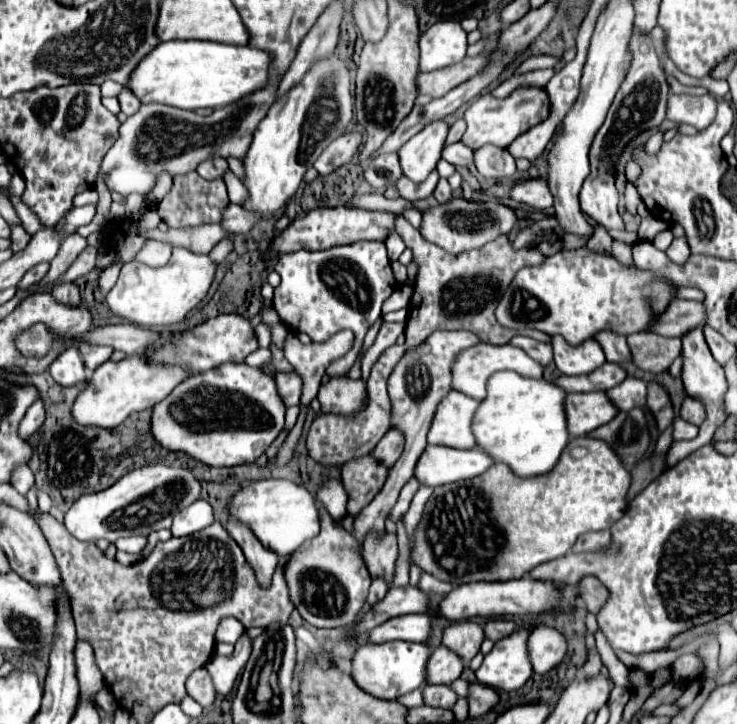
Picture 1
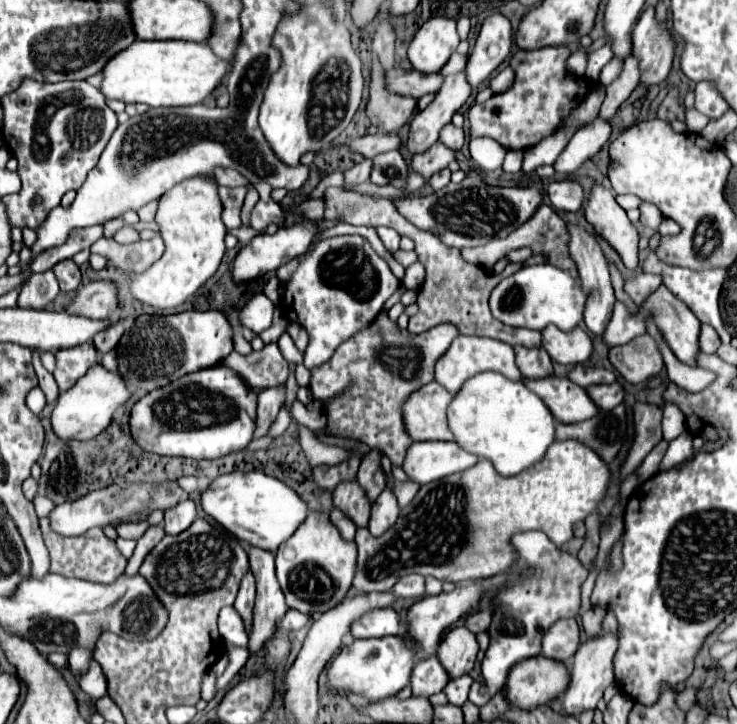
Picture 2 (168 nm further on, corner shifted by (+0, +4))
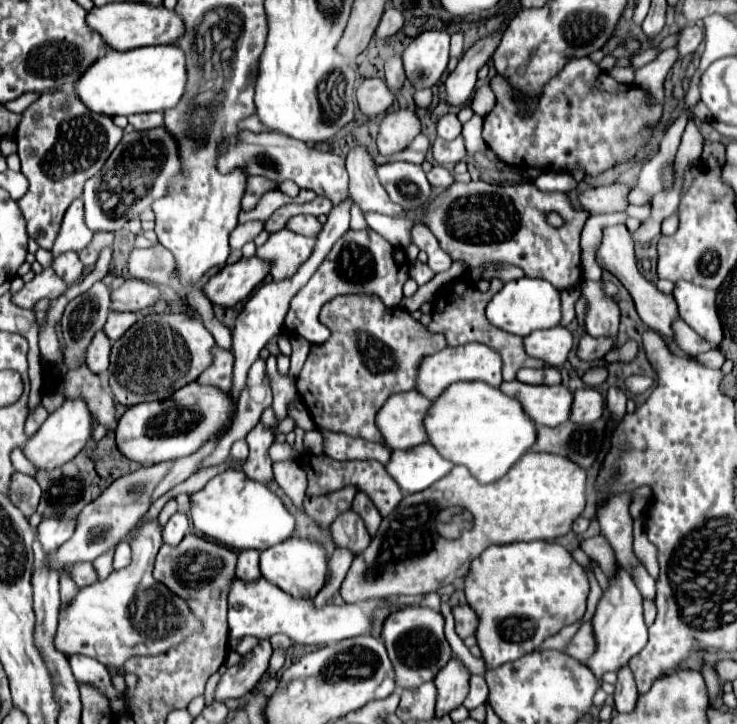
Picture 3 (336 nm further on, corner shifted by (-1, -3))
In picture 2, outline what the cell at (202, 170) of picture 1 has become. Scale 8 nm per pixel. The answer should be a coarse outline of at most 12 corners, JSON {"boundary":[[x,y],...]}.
{"boundary":[[216,167],[218,185],[244,187],[248,181],[234,169]]}

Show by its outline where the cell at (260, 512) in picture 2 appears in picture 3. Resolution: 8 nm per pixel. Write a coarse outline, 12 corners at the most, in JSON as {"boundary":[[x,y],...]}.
{"boundary":[[243,470],[189,494],[197,532],[263,550],[293,534],[283,502]]}

